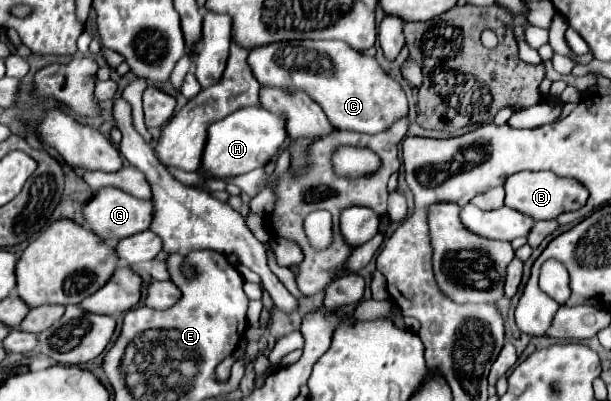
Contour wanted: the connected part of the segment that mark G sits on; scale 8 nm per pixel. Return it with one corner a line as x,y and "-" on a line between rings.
106,186
102,190
98,190
98,194
94,194
94,198
82,208
82,216
90,228
90,232
94,232
98,238
102,238
108,244
116,244
118,240
144,232
150,226
152,220
152,202
150,200
140,200
134,198
130,194
126,194
120,188
114,186

